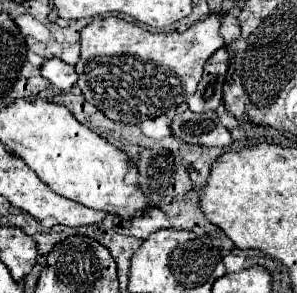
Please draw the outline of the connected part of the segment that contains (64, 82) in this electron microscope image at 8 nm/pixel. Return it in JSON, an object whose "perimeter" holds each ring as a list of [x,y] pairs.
{"perimeter":[[[50,58],[46,60],[42,66],[40,66],[40,72],[42,76],[52,82],[56,88],[60,90],[70,90],[74,84],[76,84],[76,72],[74,72],[74,66],[68,66],[64,64],[60,58]]]}

